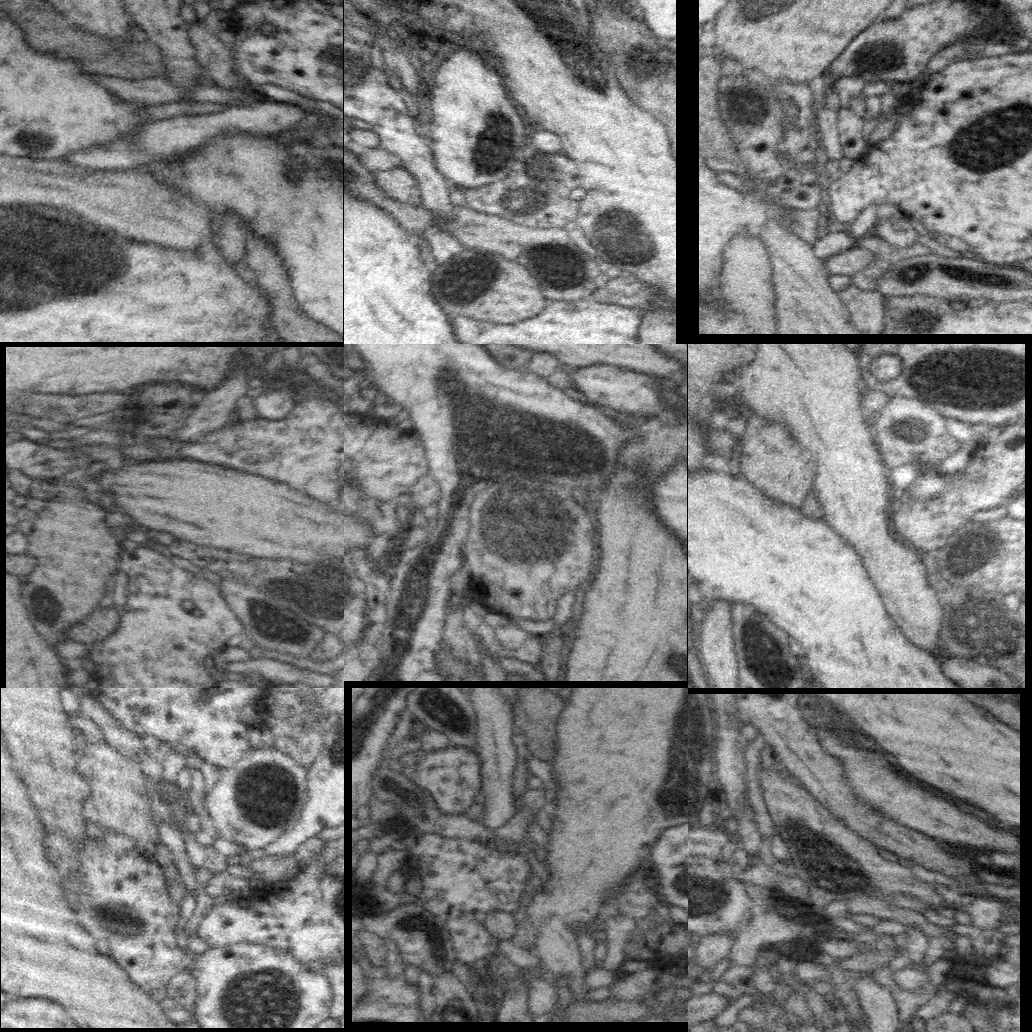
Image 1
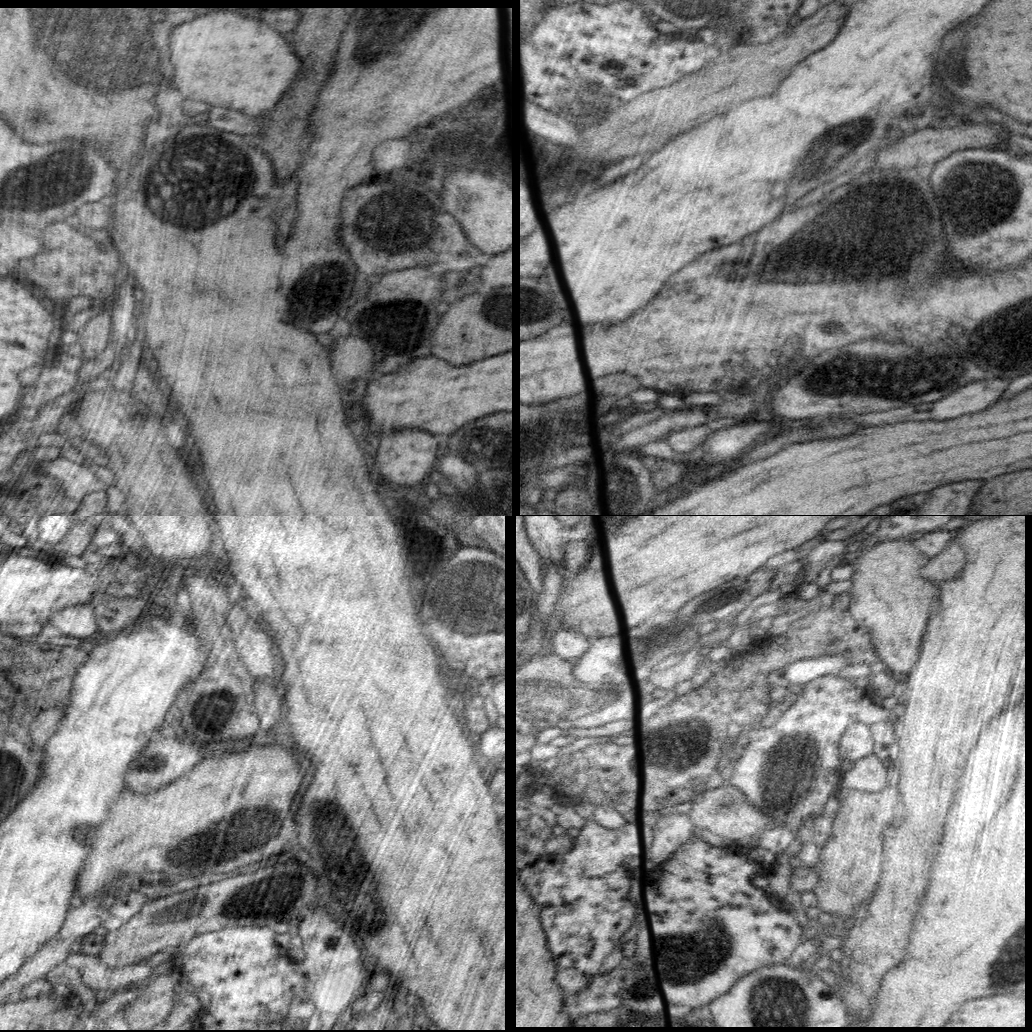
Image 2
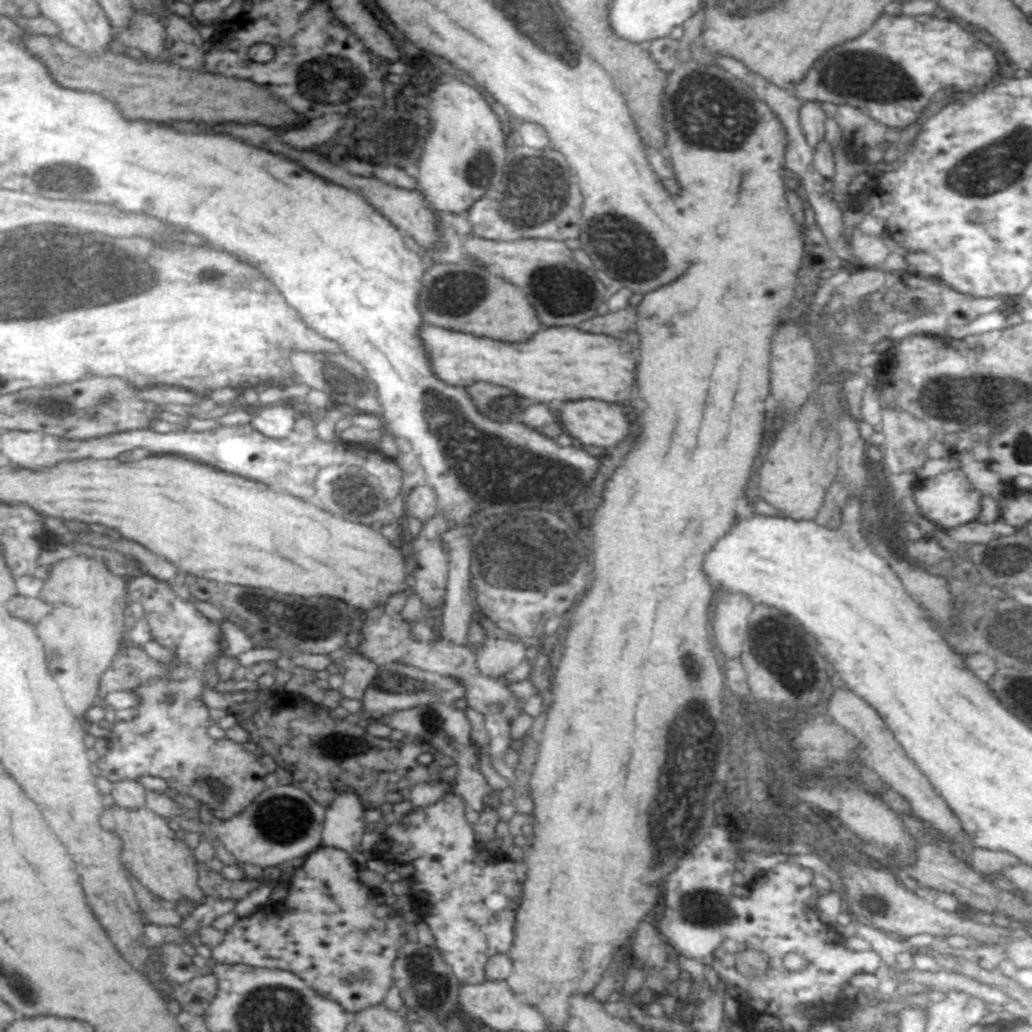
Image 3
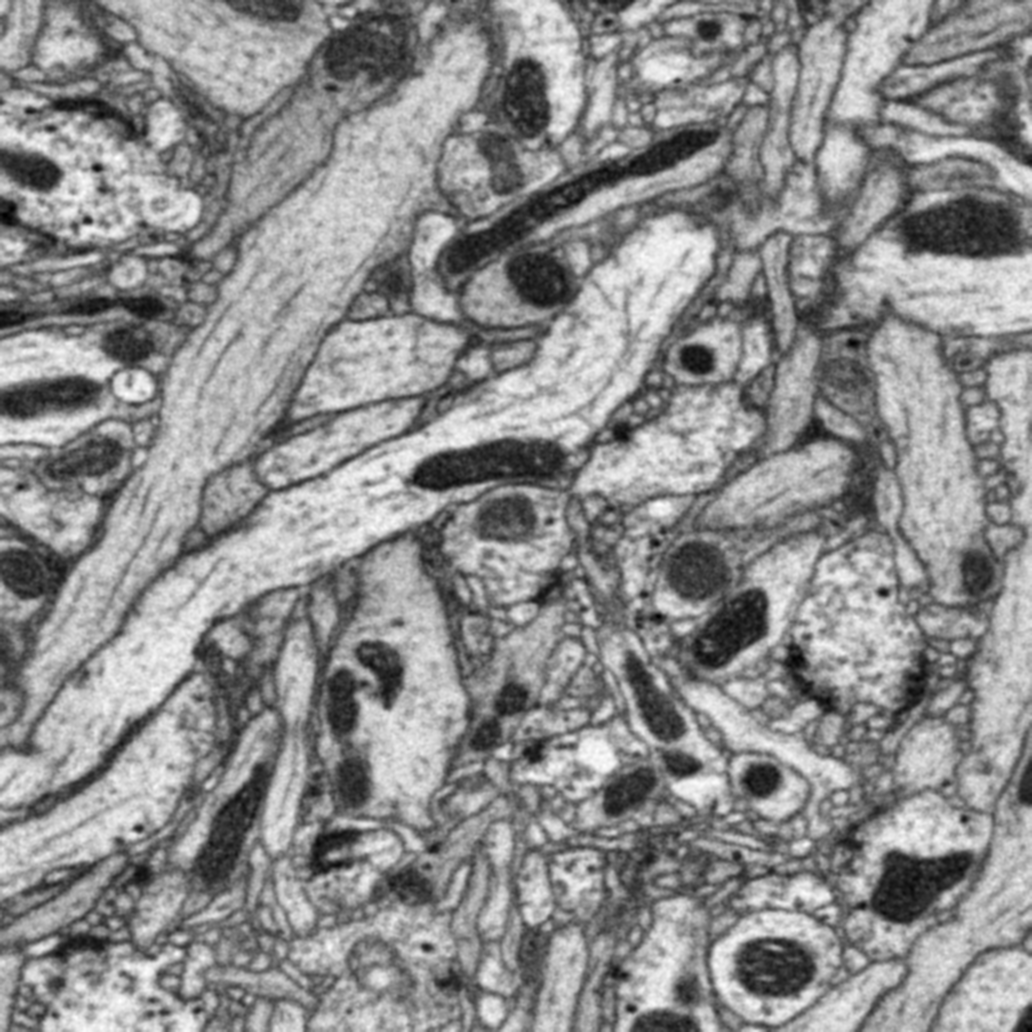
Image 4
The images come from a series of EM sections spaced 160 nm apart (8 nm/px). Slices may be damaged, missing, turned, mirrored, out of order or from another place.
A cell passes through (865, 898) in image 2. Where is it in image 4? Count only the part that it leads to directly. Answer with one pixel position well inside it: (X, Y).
(927, 759)

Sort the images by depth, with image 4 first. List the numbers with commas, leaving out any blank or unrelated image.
4, 1, 3, 2

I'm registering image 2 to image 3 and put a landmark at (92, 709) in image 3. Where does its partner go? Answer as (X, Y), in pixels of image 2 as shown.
(890, 654)

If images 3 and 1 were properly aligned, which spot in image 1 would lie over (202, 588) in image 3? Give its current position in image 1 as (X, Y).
(194, 562)

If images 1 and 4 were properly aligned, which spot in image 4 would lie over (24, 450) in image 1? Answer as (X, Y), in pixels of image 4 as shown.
(982, 406)

